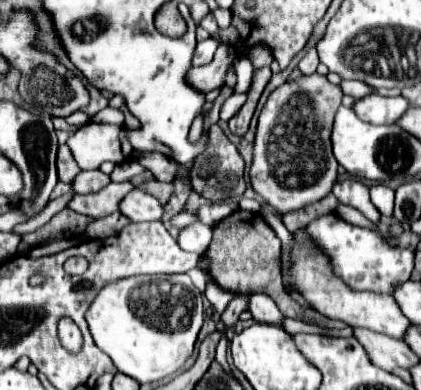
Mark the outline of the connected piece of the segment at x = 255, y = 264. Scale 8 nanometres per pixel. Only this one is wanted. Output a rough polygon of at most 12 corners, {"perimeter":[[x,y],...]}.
{"perimeter":[[255,212],[213,228],[211,278],[263,292],[287,318],[345,328],[301,308],[281,282],[281,240]]}

